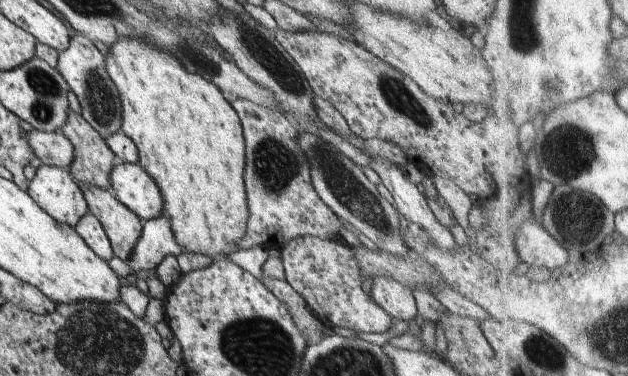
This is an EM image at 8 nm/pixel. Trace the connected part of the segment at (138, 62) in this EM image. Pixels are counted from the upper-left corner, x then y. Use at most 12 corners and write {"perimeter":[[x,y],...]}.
{"perimeter":[[133,39],[109,49],[121,132],[183,253],[237,252],[237,112]]}

